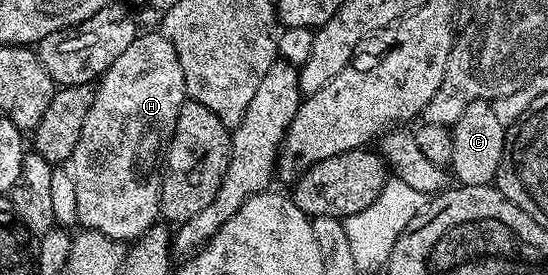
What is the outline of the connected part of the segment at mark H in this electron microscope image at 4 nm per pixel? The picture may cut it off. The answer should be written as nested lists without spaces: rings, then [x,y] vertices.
[[[154,30],[146,36],[138,34],[99,83],[71,157],[76,223],[112,240],[133,242],[159,216],[163,161],[173,123],[187,99],[183,66],[179,66],[175,46]]]

